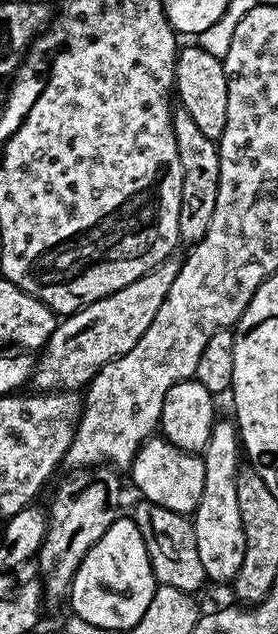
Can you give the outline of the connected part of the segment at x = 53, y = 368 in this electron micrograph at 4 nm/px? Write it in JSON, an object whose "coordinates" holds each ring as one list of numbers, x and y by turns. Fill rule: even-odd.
{"coordinates":[[178,257,167,258,145,276,133,280,133,284,125,284,125,288,81,308,75,314,66,315,38,351,34,389,39,392,82,391,102,366,129,352,129,348,145,336,145,328,153,324,153,316,157,316,161,309,161,300,169,296,169,288,173,288,173,280,177,280,179,264]]}

